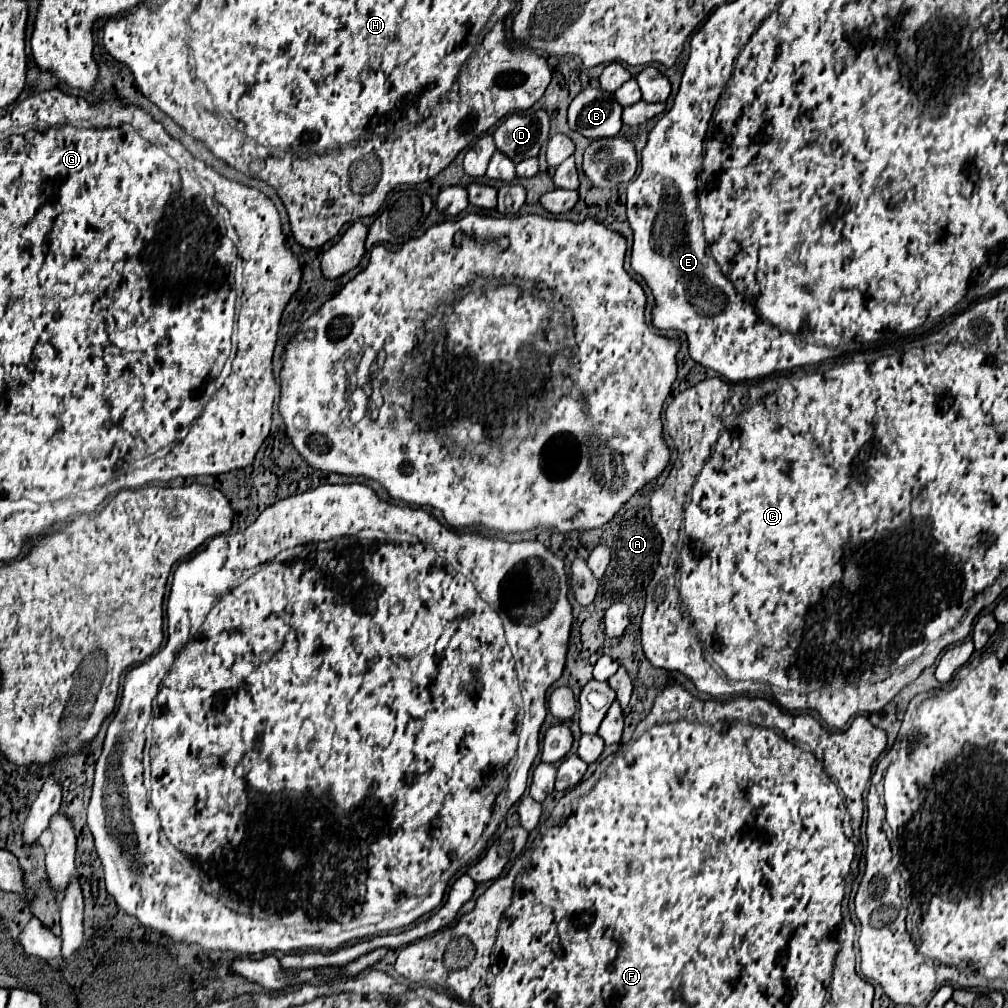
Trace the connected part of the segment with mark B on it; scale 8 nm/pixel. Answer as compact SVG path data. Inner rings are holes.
M582 89L568 107L568 125L588 139L614 137L622 127L622 107L602 89Z

